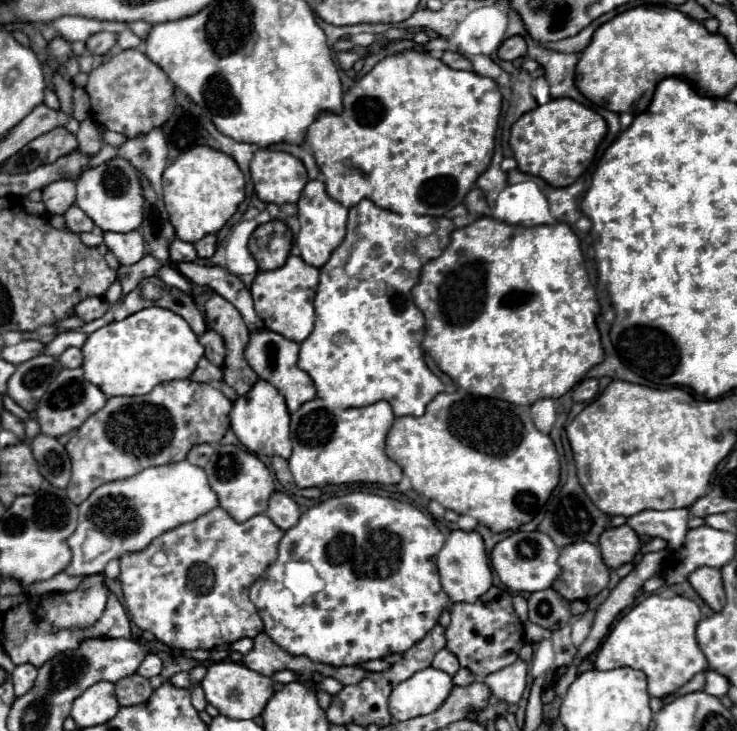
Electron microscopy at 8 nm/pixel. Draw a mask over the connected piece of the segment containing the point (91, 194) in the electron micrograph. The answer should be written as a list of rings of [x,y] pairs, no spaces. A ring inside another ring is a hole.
[[[114,157],[98,167],[84,171],[76,179],[76,205],[104,233],[106,231],[128,233],[128,231],[138,229],[144,219],[144,195],[142,195],[138,169],[130,161],[122,157]]]

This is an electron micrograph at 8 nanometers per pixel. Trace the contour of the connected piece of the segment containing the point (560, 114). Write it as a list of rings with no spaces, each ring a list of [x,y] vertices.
[[[552,99],[512,125],[510,147],[522,173],[540,177],[552,187],[568,187],[586,171],[604,135],[606,121],[596,111],[572,99]]]

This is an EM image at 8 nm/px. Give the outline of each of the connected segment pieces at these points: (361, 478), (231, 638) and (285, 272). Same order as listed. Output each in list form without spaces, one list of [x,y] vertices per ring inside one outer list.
[[[322,399],[304,403],[290,419],[292,455],[290,471],[298,487],[350,485],[350,483],[380,483],[396,485],[402,479],[402,469],[386,457],[384,439],[394,423],[392,407],[386,401],[358,409],[334,409]]]
[[[216,507],[212,511],[208,511],[206,515],[198,517],[196,521],[192,523],[184,523],[168,533],[162,533],[160,537],[156,537],[156,541],[152,541],[152,545],[148,545],[148,549],[140,551],[140,553],[128,553],[120,559],[120,585],[122,585],[122,591],[124,591],[124,599],[126,599],[126,607],[130,611],[130,617],[132,621],[142,629],[142,631],[152,631],[156,635],[158,641],[162,641],[164,645],[172,647],[172,649],[212,649],[212,647],[220,647],[220,645],[230,645],[242,637],[256,637],[260,633],[260,625],[262,623],[262,617],[258,615],[254,603],[250,601],[248,593],[250,593],[250,585],[264,573],[264,569],[276,561],[278,557],[278,543],[282,539],[284,531],[278,529],[266,515],[256,515],[244,523],[236,523],[232,521],[232,517],[228,517],[228,513],[224,513],[224,509]]]
[[[290,255],[282,267],[272,271],[258,271],[250,287],[256,315],[270,331],[276,331],[286,339],[302,343],[312,333],[312,325],[314,325],[312,297],[316,295],[316,285],[318,285],[318,269],[304,265],[300,257]]]

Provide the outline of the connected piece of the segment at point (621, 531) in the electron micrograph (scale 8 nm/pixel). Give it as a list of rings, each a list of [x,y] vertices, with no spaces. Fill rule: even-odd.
[[[610,527],[600,535],[602,559],[610,569],[618,569],[624,563],[630,563],[640,549],[638,535],[628,527]]]

